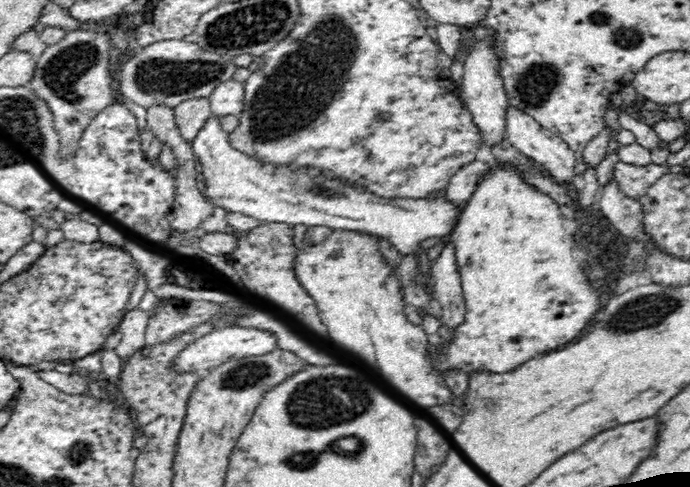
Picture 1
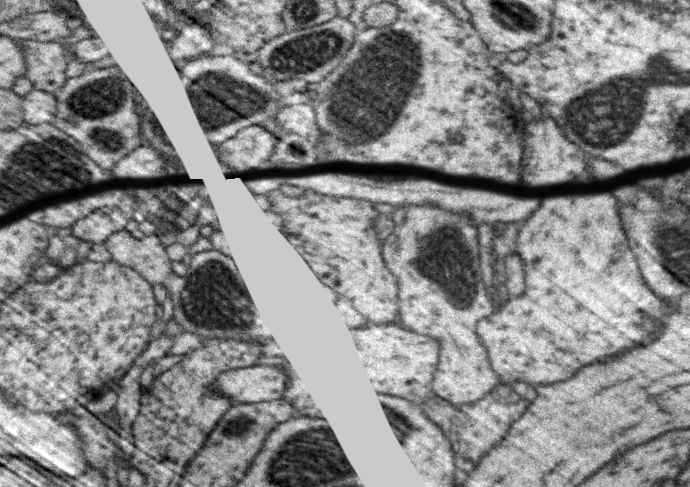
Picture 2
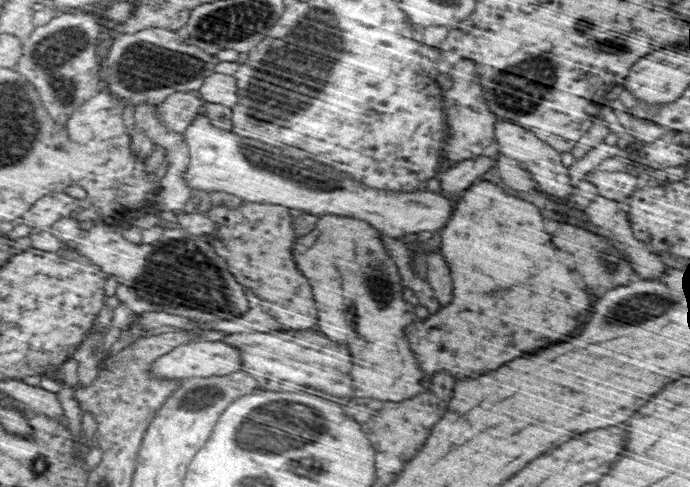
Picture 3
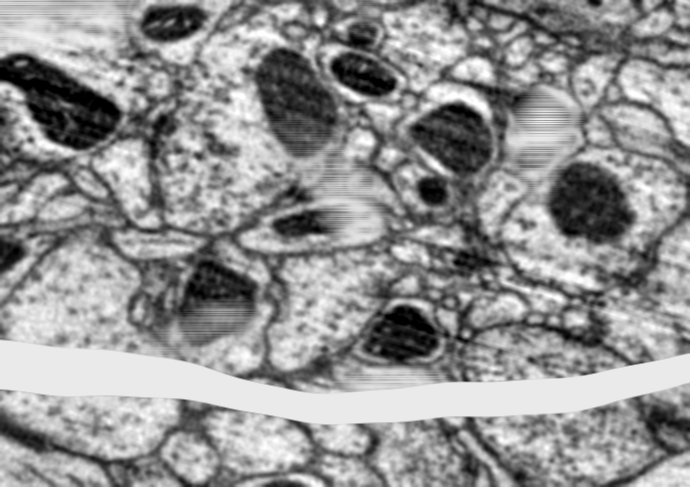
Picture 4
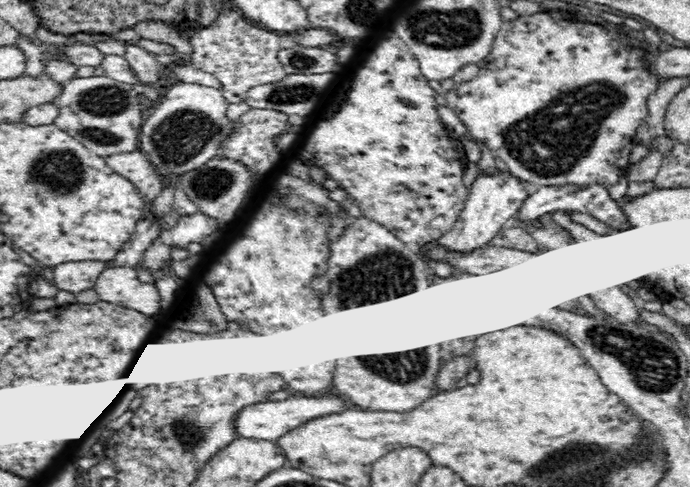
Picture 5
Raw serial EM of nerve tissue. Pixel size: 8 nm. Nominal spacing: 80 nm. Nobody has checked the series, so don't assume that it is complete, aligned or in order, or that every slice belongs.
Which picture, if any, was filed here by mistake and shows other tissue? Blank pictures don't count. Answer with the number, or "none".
none

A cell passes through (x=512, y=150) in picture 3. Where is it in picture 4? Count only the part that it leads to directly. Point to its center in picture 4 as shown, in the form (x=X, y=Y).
(x=40, y=188)

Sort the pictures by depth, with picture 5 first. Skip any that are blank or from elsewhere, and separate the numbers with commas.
5, 4, 2, 3, 1

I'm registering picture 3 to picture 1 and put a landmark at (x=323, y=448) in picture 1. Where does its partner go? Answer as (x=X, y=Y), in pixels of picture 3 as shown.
(x=280, y=467)

